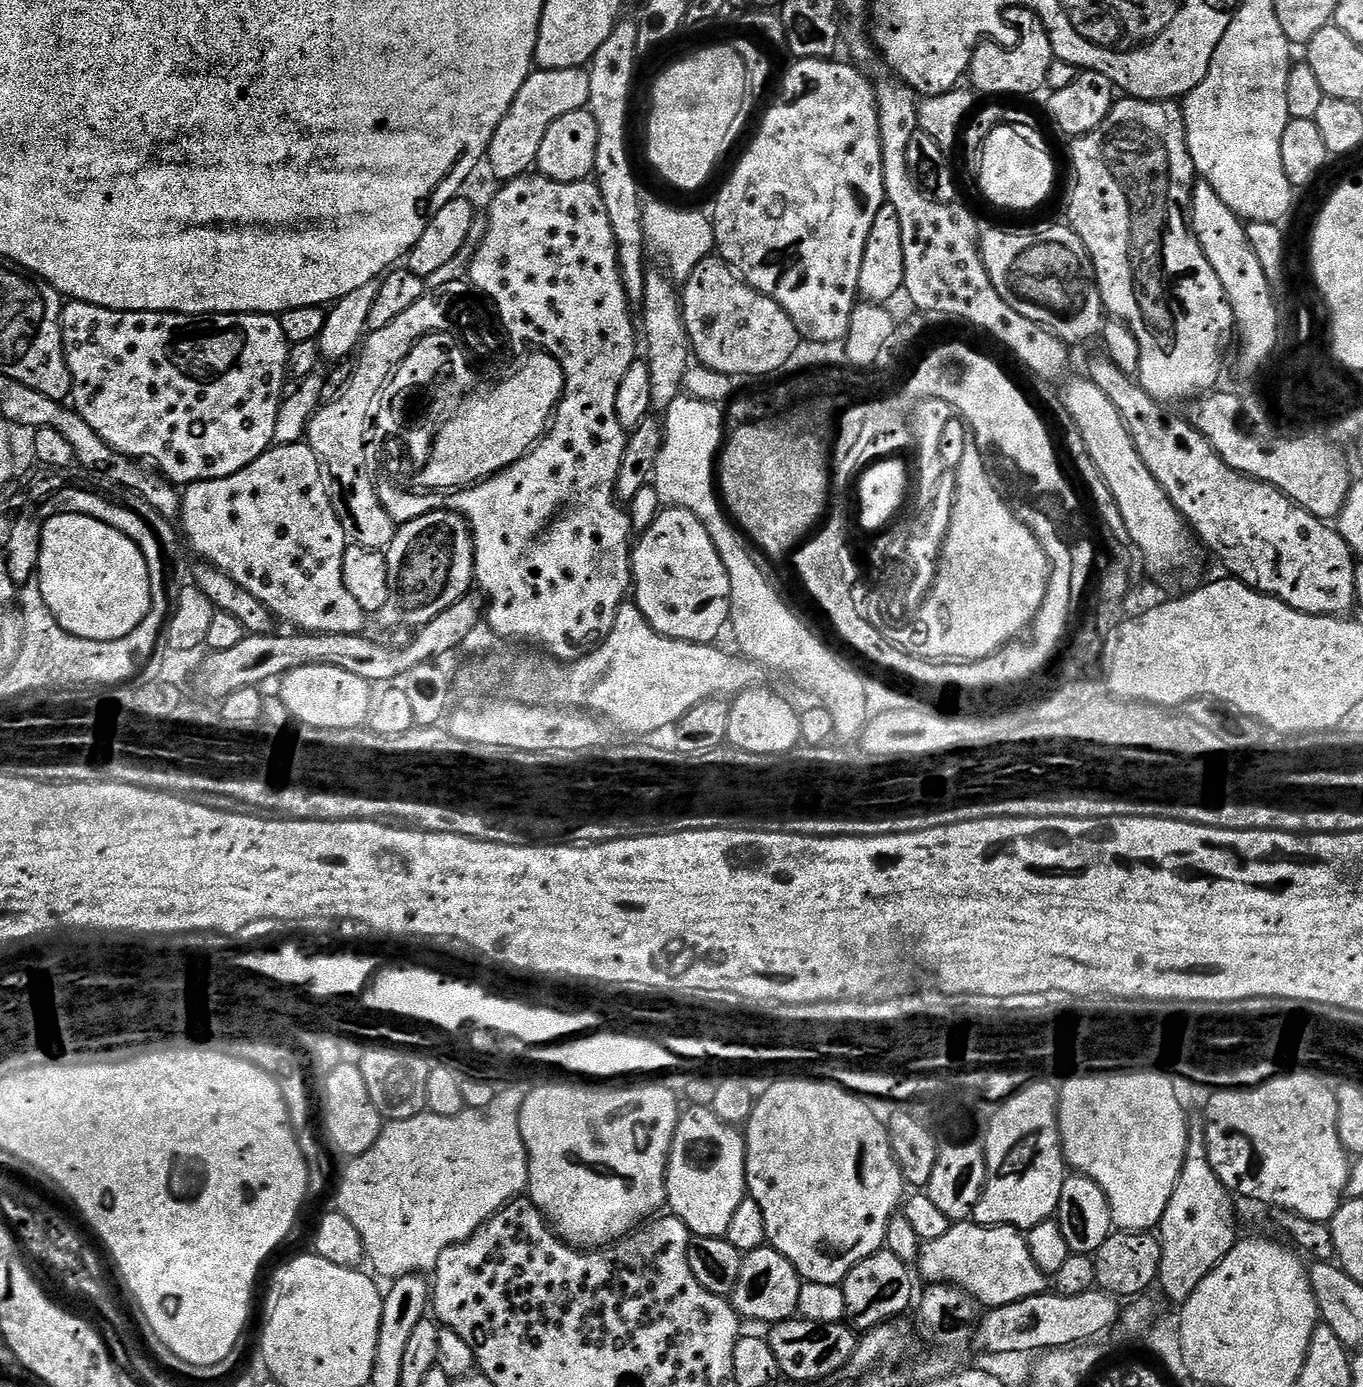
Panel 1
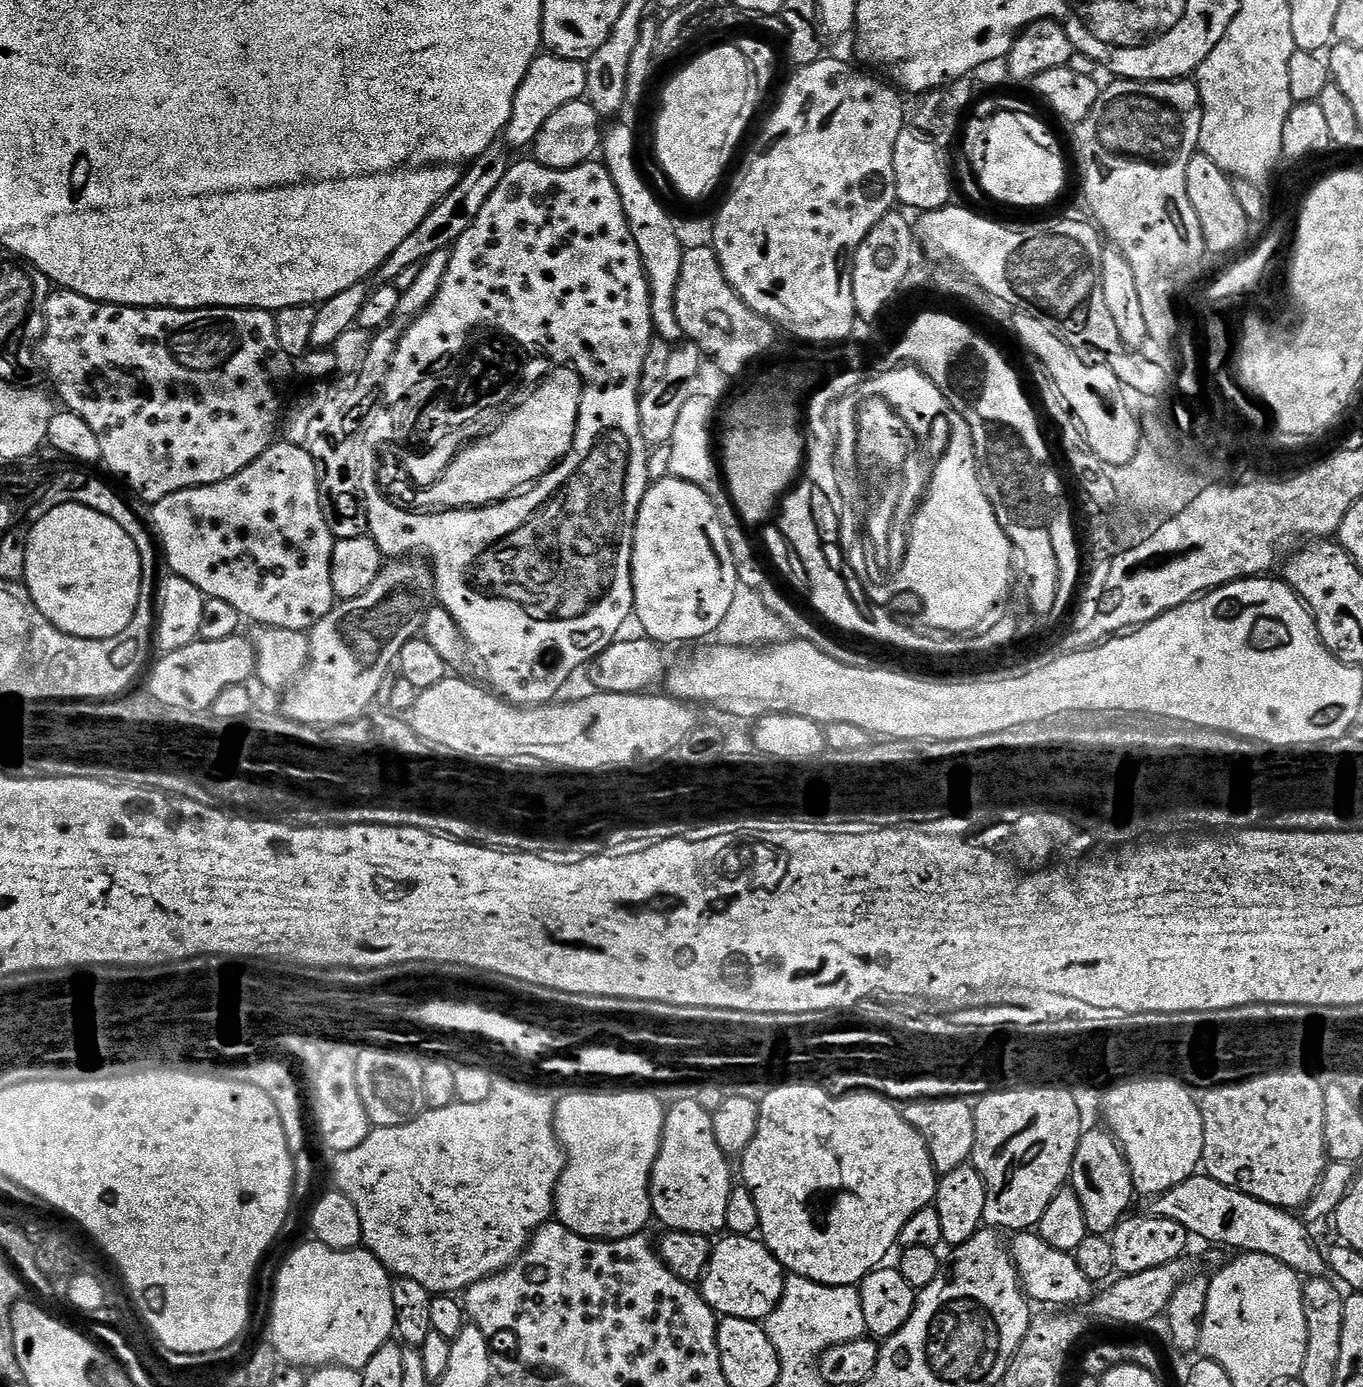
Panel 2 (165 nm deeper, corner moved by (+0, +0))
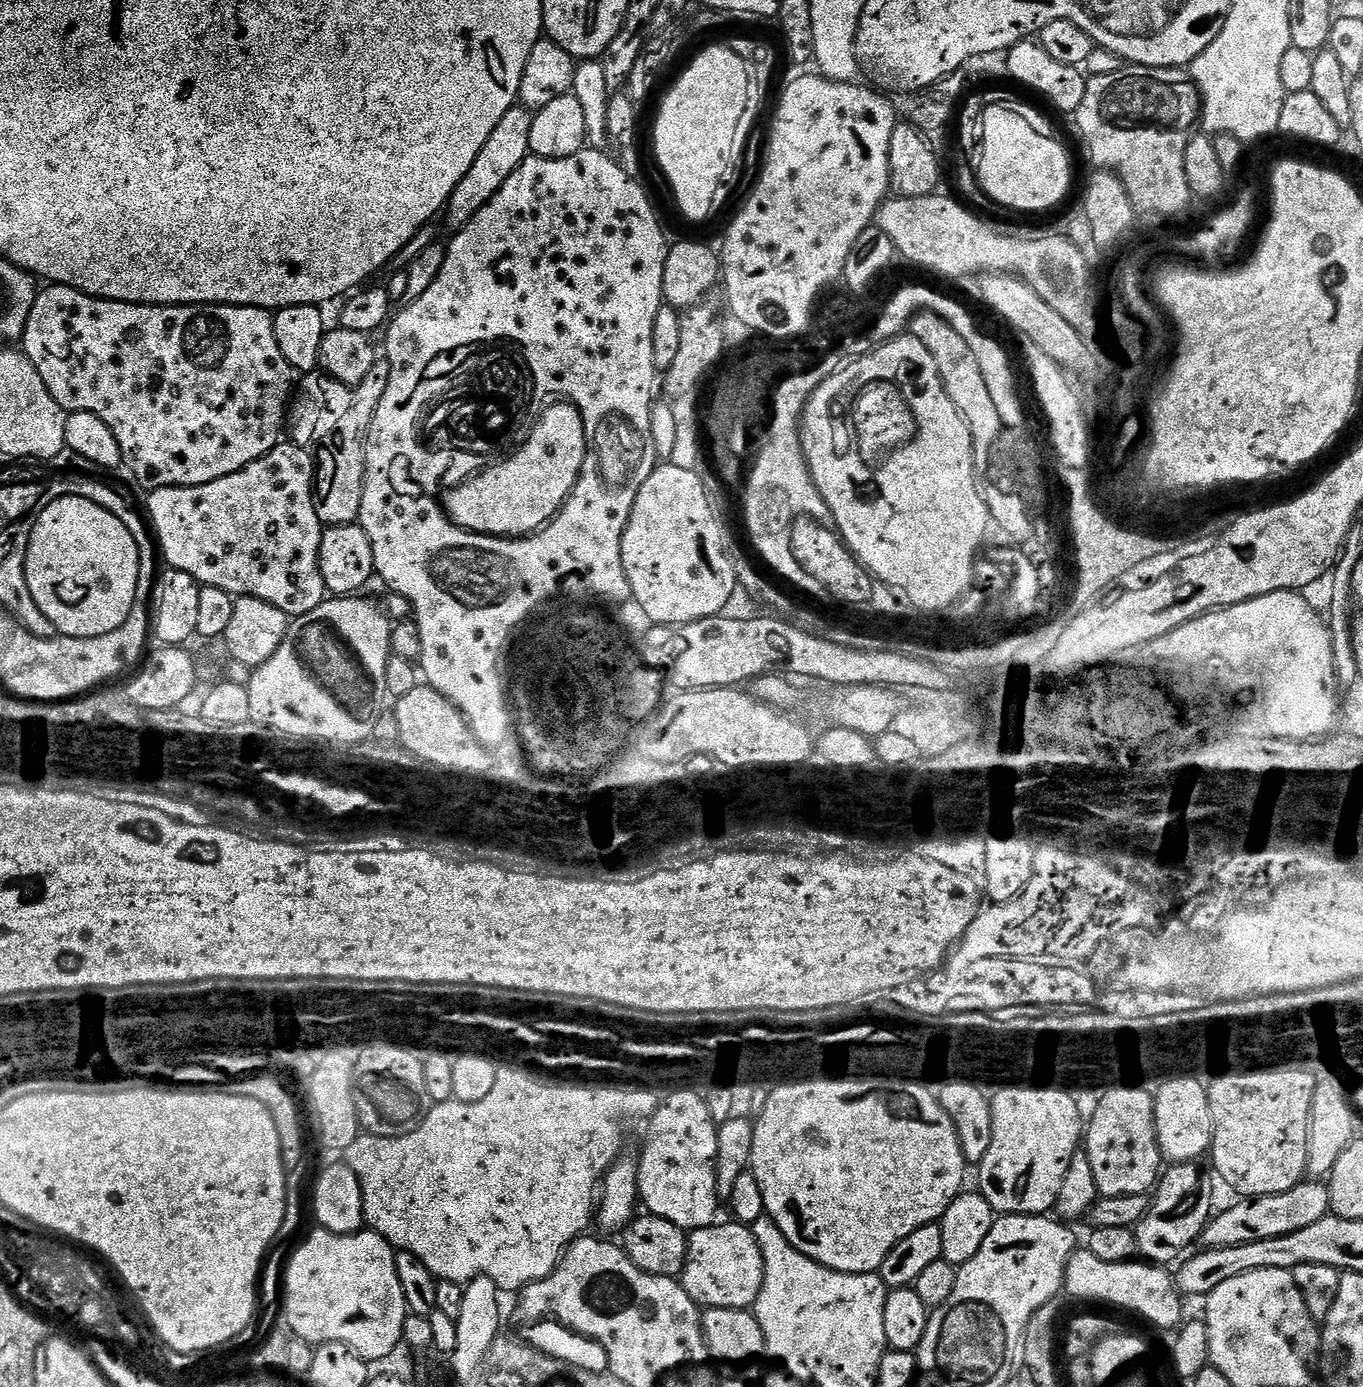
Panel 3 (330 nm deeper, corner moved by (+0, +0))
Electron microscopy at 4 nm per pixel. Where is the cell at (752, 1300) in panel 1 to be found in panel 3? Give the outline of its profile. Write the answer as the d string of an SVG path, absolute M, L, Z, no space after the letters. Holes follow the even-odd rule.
M717 1222L709 1228L694 1228L688 1232L688 1253L678 1279L692 1301L704 1308L748 1310L761 1299L764 1252L749 1225L731 1223Z

